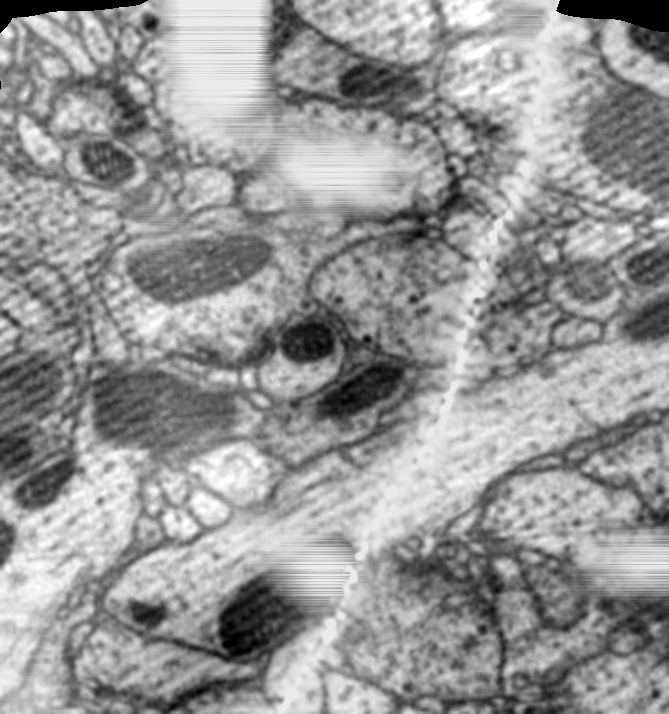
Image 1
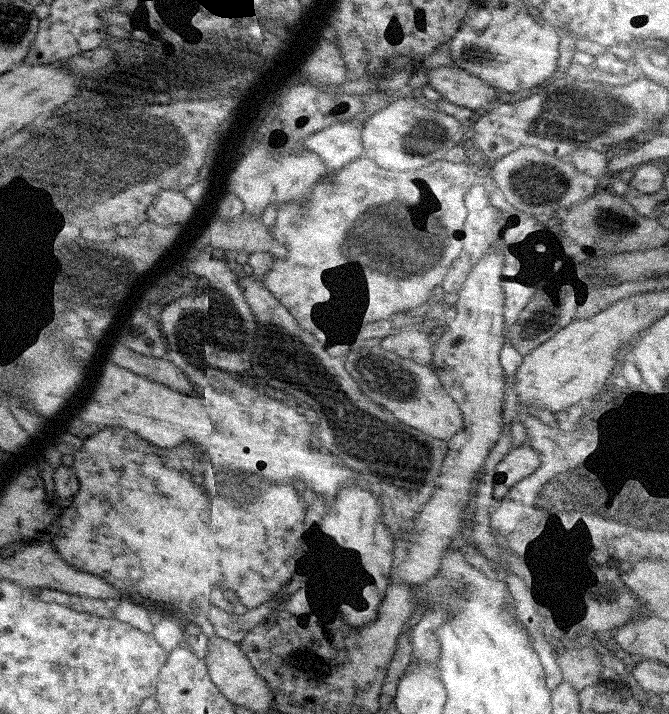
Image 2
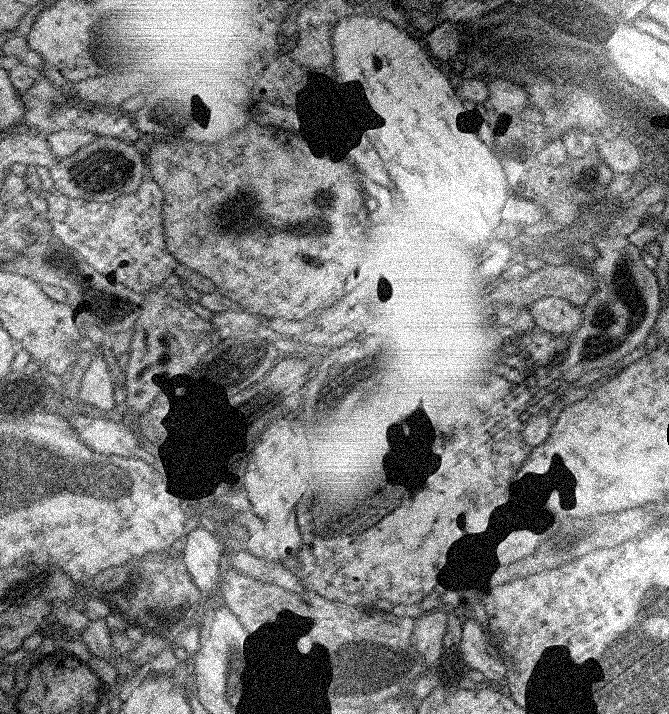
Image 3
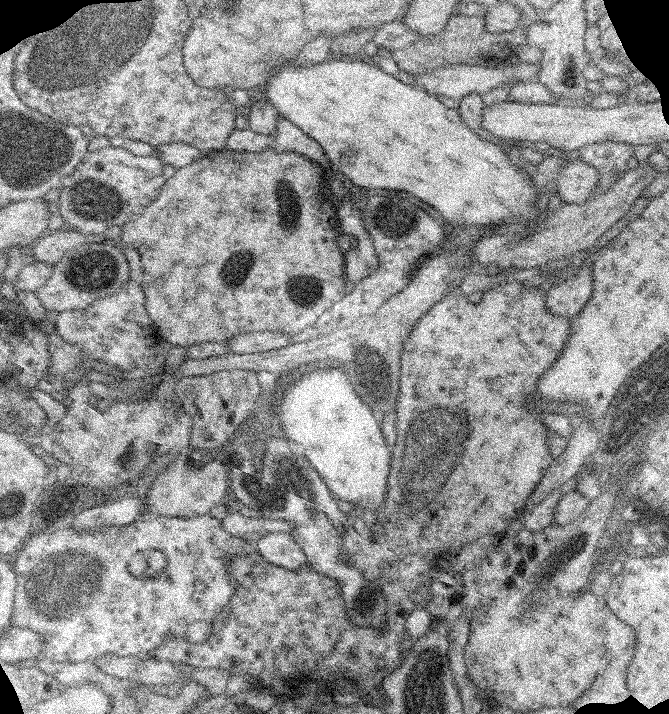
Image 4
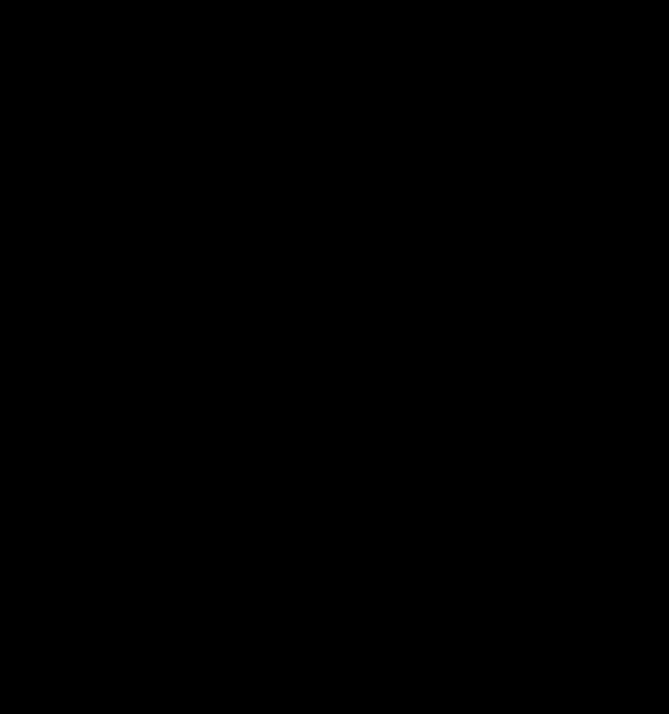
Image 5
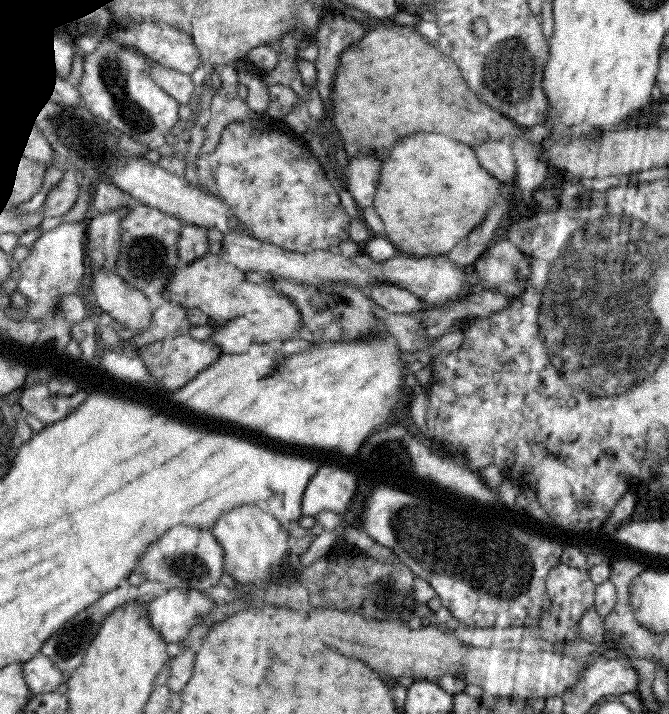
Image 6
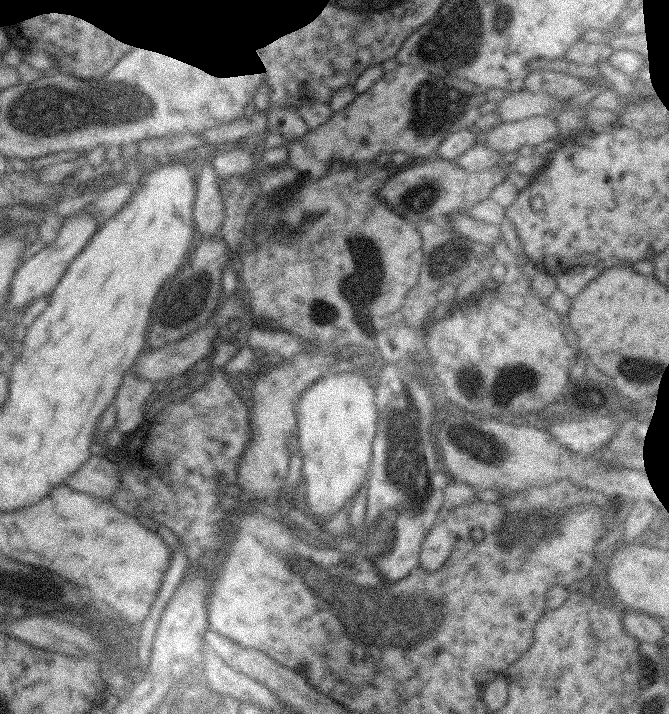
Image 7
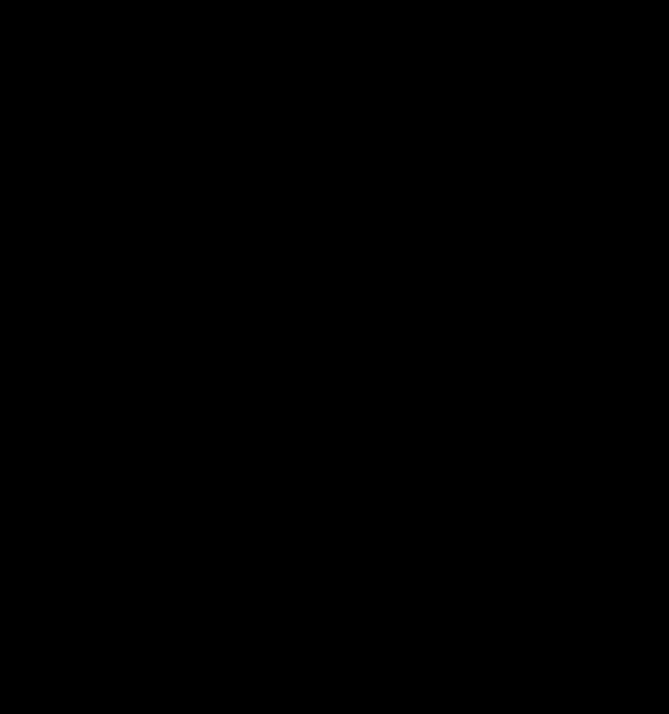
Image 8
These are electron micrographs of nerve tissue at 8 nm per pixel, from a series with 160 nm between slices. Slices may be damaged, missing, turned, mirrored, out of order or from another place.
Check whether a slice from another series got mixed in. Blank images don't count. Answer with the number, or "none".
6

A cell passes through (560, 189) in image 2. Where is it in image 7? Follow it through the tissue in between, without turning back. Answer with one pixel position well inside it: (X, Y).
(424, 192)

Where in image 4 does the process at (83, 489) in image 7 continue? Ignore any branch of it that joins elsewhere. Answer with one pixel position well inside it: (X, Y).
(567, 298)

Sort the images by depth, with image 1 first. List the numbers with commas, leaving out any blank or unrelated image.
1, 2, 3, 4, 7

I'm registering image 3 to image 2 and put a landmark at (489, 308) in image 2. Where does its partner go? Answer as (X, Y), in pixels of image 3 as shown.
(148, 292)

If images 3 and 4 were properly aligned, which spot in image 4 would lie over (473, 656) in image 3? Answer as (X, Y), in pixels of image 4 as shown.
(621, 528)

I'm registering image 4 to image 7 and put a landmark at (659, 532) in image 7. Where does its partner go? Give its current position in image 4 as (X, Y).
(62, 662)

